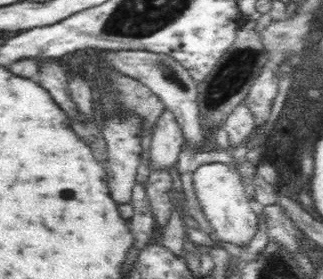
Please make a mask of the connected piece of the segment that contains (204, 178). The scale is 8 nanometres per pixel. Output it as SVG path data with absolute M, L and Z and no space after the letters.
M213 162L199 166L192 172L193 188L201 204L207 222L215 230L216 237L223 243L233 244L235 247L247 247L261 230L256 207L245 197L241 180L225 164Z

